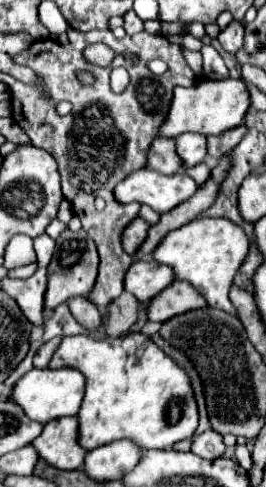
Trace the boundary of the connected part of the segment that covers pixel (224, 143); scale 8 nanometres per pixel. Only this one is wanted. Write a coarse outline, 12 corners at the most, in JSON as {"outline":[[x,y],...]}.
{"outline":[[245,124],[207,138],[207,154],[221,158],[241,142]]}

